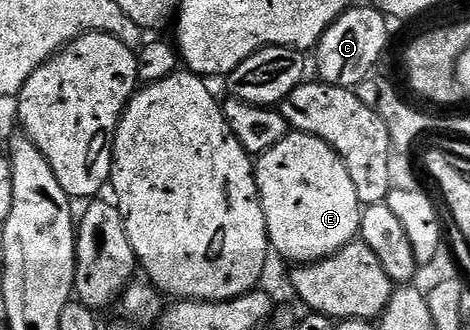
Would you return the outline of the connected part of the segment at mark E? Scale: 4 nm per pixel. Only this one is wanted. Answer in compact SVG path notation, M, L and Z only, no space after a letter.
M291 131L288 132L287 136L282 137L272 149L261 154L258 160L254 162L254 167L259 202L263 205L263 214L265 215L265 223L267 224L267 240L270 248L274 252L276 249L285 260L295 261L291 263L294 263L296 266L312 265L315 261L324 261L326 257L332 257L337 251L341 251L359 237L359 228L361 227L364 206L359 204L357 190L353 188L353 179L349 179L349 171L345 171L345 163L337 155L337 151L333 151L333 147L329 147L329 143L325 143L308 133Z

